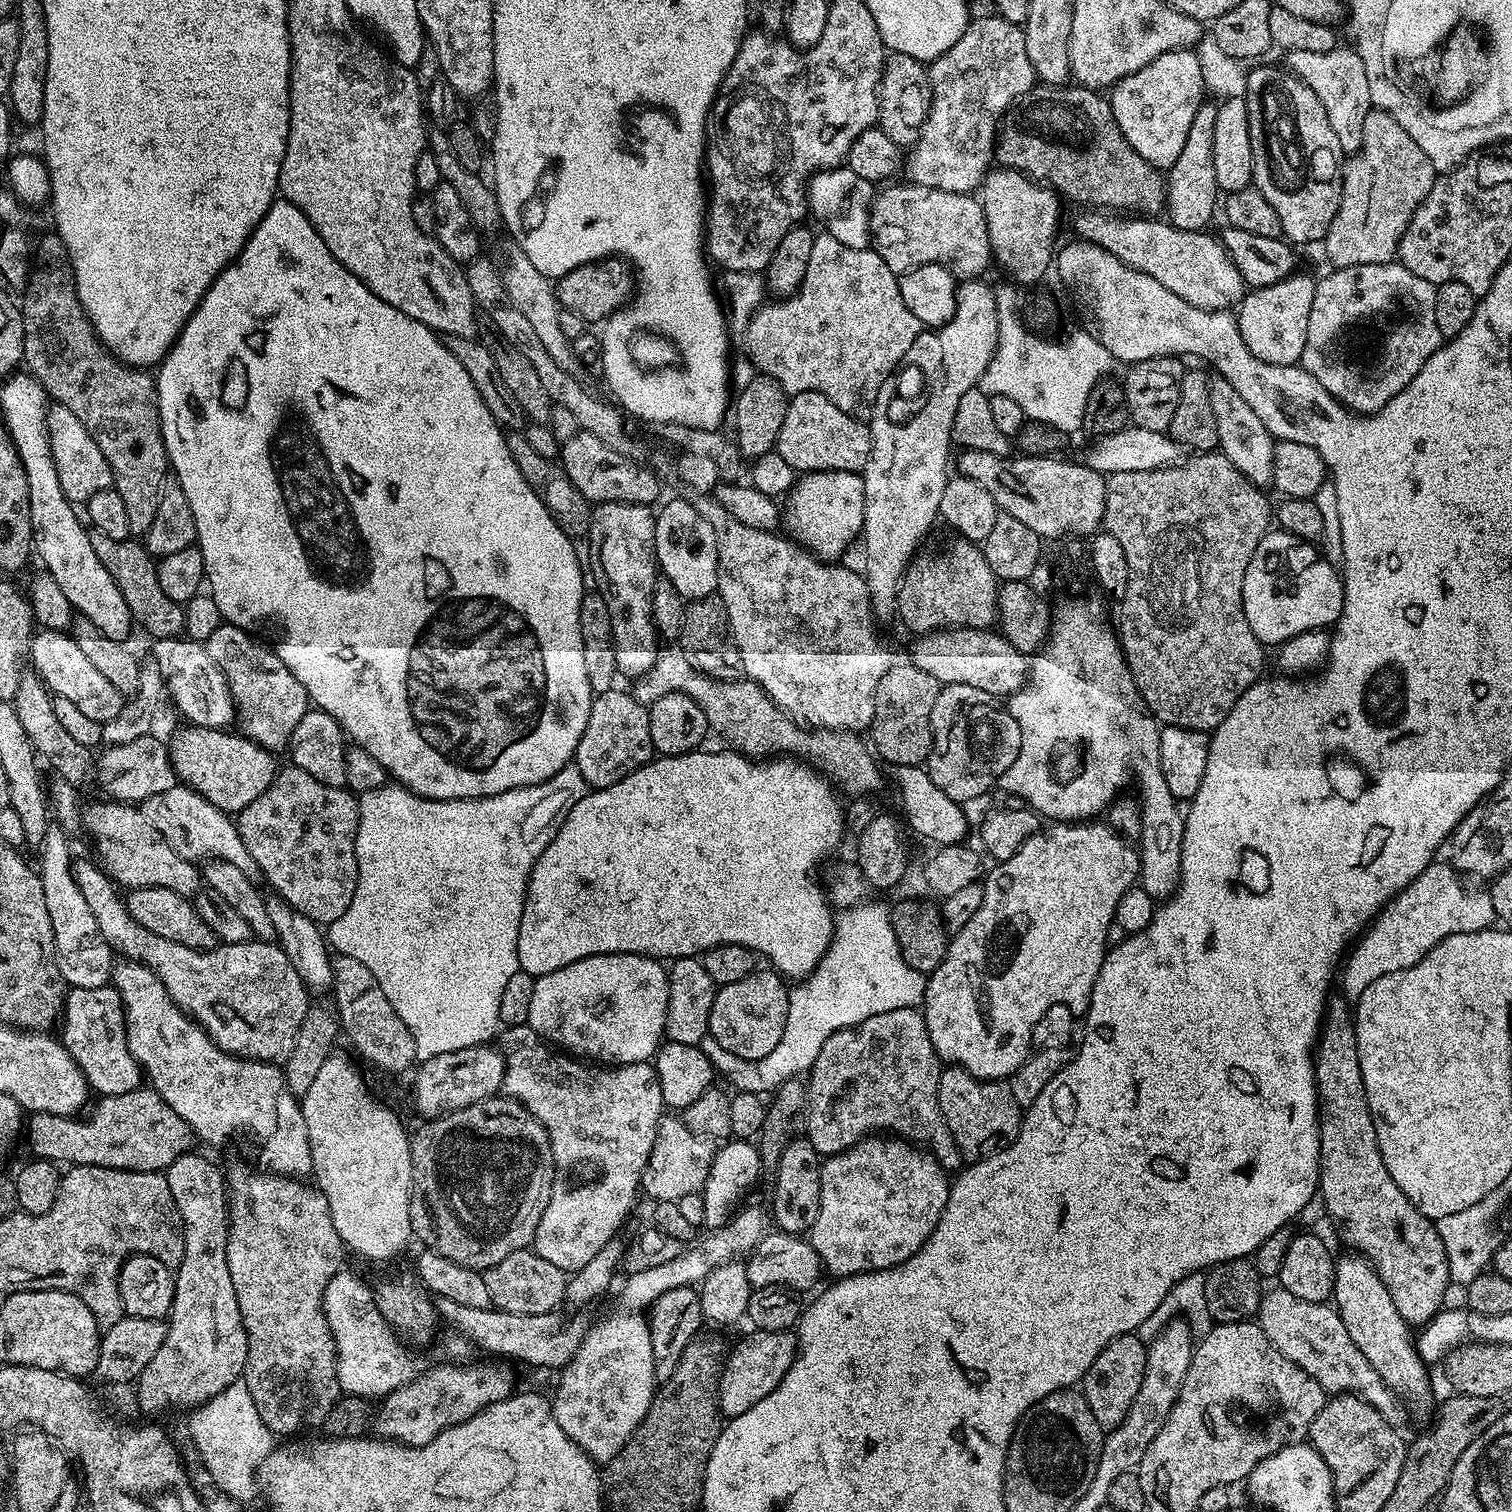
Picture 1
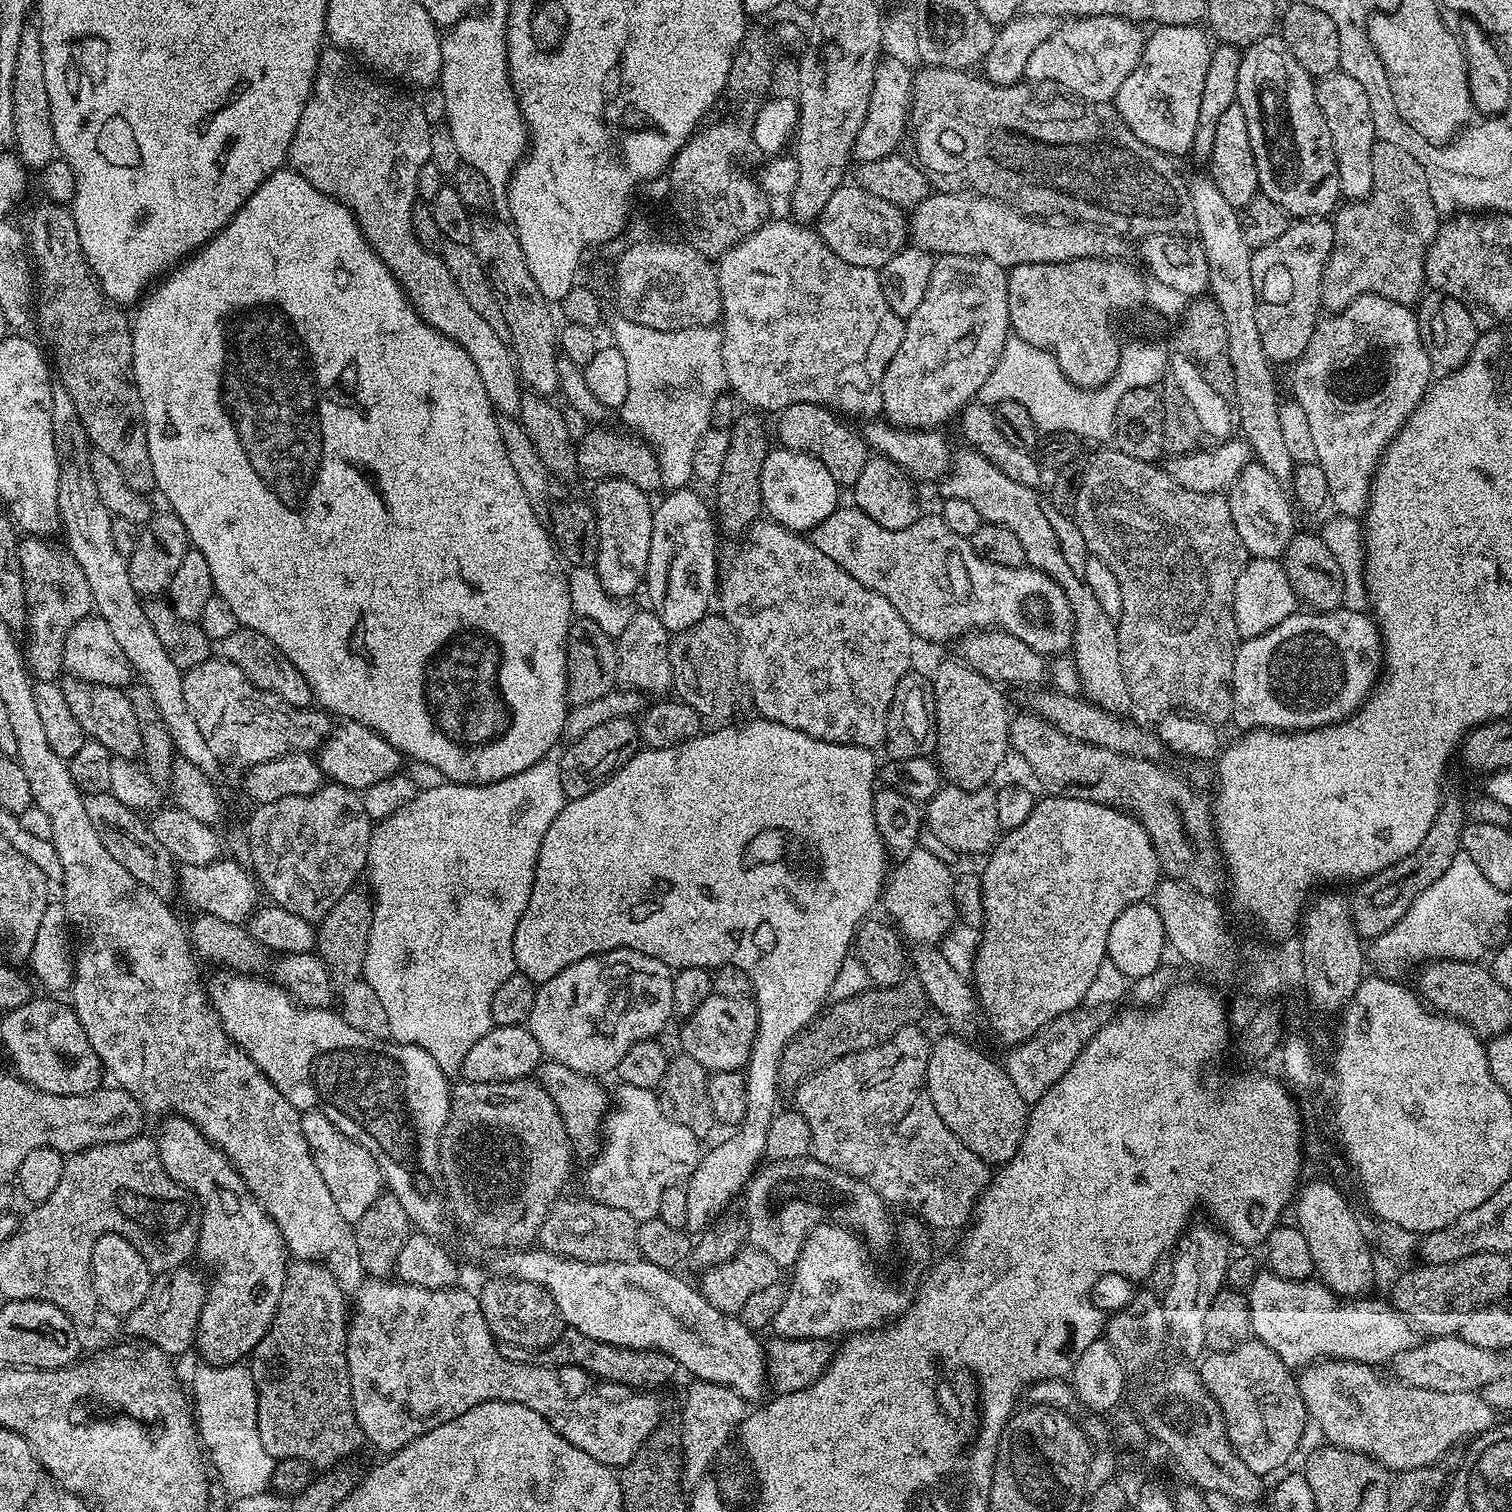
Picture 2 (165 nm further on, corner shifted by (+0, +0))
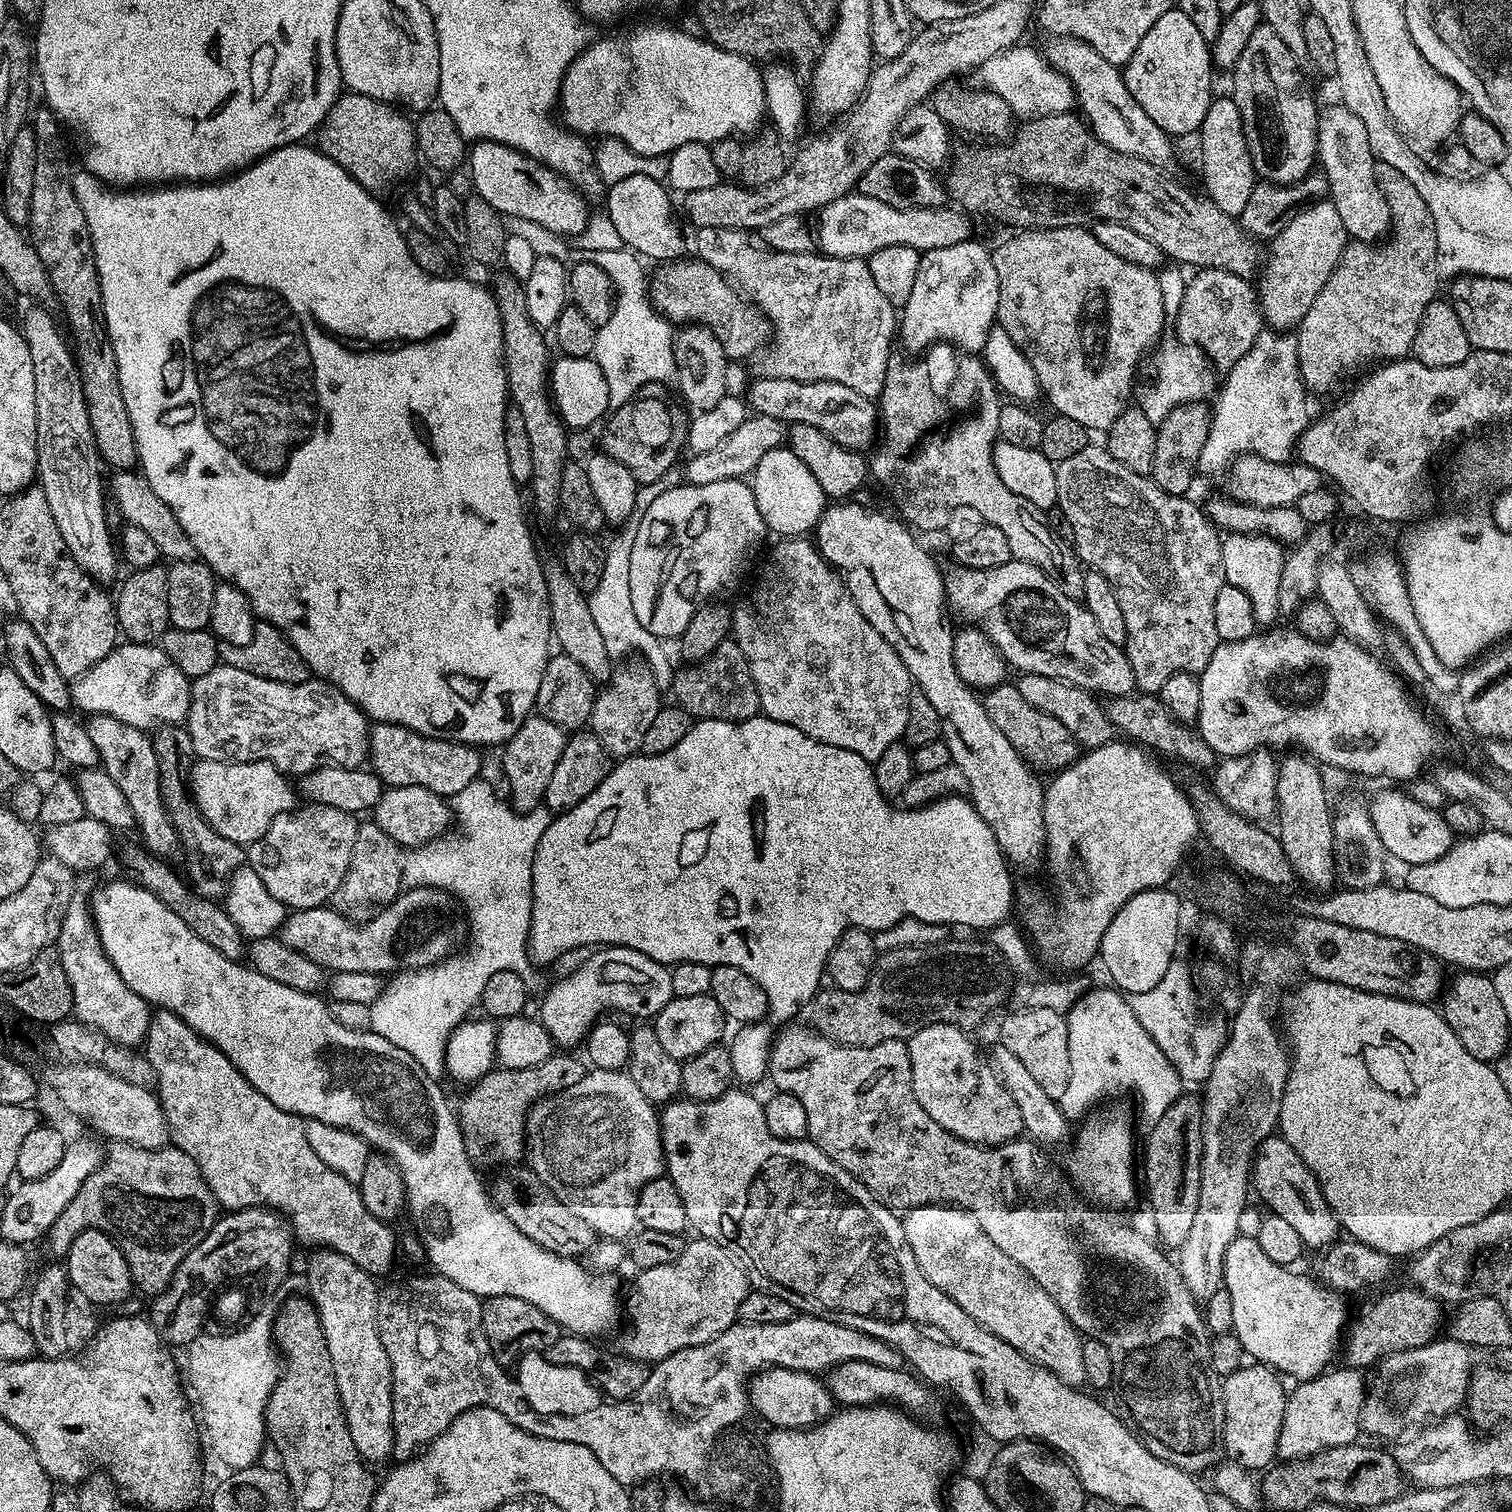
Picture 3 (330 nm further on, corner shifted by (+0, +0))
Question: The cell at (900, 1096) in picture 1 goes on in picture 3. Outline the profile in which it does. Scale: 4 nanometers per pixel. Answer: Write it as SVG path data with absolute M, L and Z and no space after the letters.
M805 1026L805 1028L788 1028L784 1033L777 1035L772 1042L772 1049L768 1051L768 1070L766 1073L767 1079L770 1081L772 1079L772 1088L777 1092L789 1092L794 1094L794 1098L798 1098L798 1102L802 1102L802 1107L806 1110L806 1122L808 1123L808 1134L807 1139L811 1140L813 1144L817 1144L823 1152L828 1155L833 1162L838 1166L842 1166L842 1170L846 1170L852 1175L856 1180L860 1180L867 1186L870 1191L872 1191L873 1196L876 1199L881 1200L887 1208L893 1210L907 1210L910 1208L917 1208L923 1204L947 1204L949 1206L955 1206L958 1208L965 1208L967 1212L972 1212L974 1218L978 1218L978 1222L982 1226L982 1230L986 1230L986 1234L990 1238L990 1242L994 1242L998 1246L998 1250L1002 1250L1002 1254L1006 1254L1006 1258L1010 1258L1014 1262L1018 1262L1018 1266L1024 1269L1028 1273L1028 1277L1036 1283L1038 1286L1042 1286L1046 1290L1046 1294L1050 1294L1050 1298L1054 1298L1054 1302L1058 1302L1058 1306L1066 1314L1066 1318L1070 1318L1070 1322L1076 1331L1083 1334L1087 1339L1093 1340L1095 1336L1100 1336L1101 1340L1104 1340L1102 1345L1106 1346L1106 1350L1110 1354L1110 1362L1113 1366L1112 1372L1112 1383L1110 1385L1110 1392L1113 1392L1116 1395L1116 1404L1114 1403L1114 1411L1120 1420L1127 1428L1133 1432L1138 1439L1144 1443L1146 1450L1150 1450L1150 1454L1154 1454L1158 1458L1162 1458L1166 1462L1170 1462L1174 1466L1178 1466L1184 1472L1190 1472L1193 1474L1201 1474L1200 1472L1207 1473L1209 1470L1216 1467L1217 1464L1221 1463L1222 1460L1222 1445L1224 1443L1224 1406L1223 1406L1223 1394L1220 1390L1214 1390L1212 1392L1212 1380L1213 1377L1210 1375L1209 1369L1209 1345L1204 1340L1204 1334L1206 1335L1205 1319L1201 1315L1202 1308L1198 1303L1195 1296L1192 1295L1191 1290L1186 1286L1186 1282L1180 1277L1180 1269L1175 1263L1172 1264L1168 1261L1169 1253L1165 1251L1163 1247L1156 1240L1147 1240L1142 1238L1137 1231L1133 1230L1130 1224L1125 1220L1119 1220L1119 1215L1109 1214L1107 1211L1101 1210L1099 1207L1093 1206L1087 1199L1079 1198L1080 1200L1075 1200L1070 1193L1064 1192L1060 1196L1060 1188L1056 1185L1056 1176L1054 1173L1048 1169L1048 1164L1044 1161L1044 1156L1039 1147L1031 1139L1028 1138L1017 1138L1014 1140L1007 1140L1004 1144L997 1144L995 1146L981 1146L978 1144L971 1144L966 1142L962 1138L958 1138L954 1134L950 1134L946 1130L942 1130L942 1126L938 1126L938 1122L934 1122L934 1118L930 1118L930 1114L926 1114L926 1110L922 1110L922 1106L918 1106L918 1098L914 1098L914 1090L912 1089L912 1075L910 1074L910 1054L908 1053L908 1045L904 1040L898 1039L888 1039L886 1042L881 1044L869 1044L862 1048L853 1048L846 1044L838 1044L834 1040L827 1040L826 1037L820 1035L819 1032L813 1030L811 1027Z

